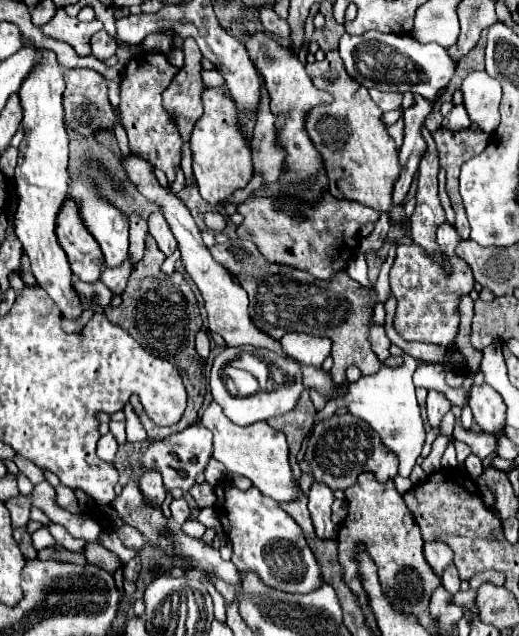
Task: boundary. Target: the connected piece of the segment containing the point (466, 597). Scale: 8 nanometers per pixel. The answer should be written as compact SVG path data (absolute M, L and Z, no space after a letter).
M468 589L468 591L458 591L456 595L454 595L454 601L456 601L456 605L464 605L464 607L468 607L468 611L470 613L478 613L478 609L476 609L476 603L474 603L474 599L476 599L476 591L474 589Z

